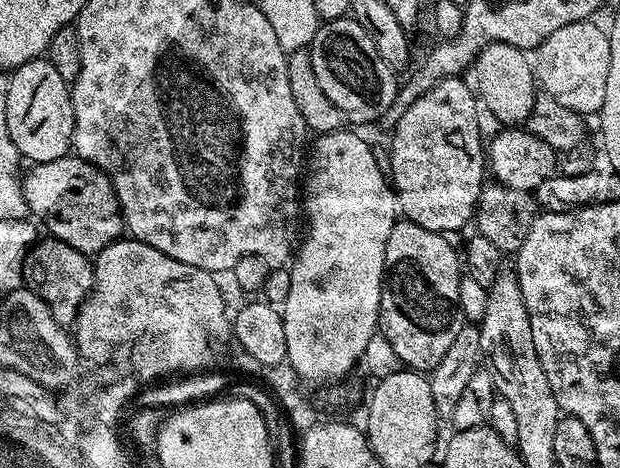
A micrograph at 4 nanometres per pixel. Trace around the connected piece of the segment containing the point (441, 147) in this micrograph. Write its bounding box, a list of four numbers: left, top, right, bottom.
[387,77,486,233]

